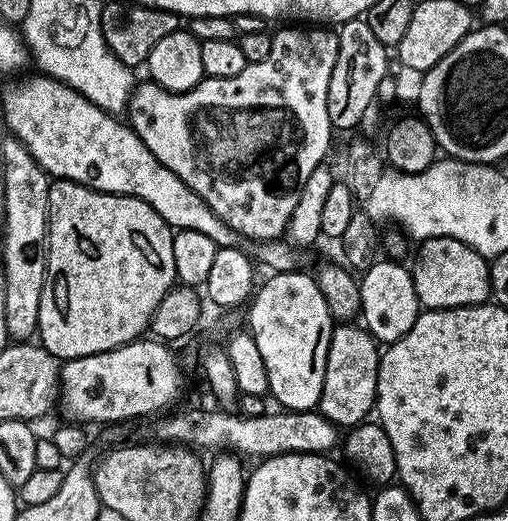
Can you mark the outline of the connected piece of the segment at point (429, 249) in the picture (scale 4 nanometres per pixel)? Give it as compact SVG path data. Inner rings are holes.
M452 237L426 238L419 246L414 266L412 265L410 271L421 307L447 310L449 307L485 305L489 301L490 267L487 259Z

